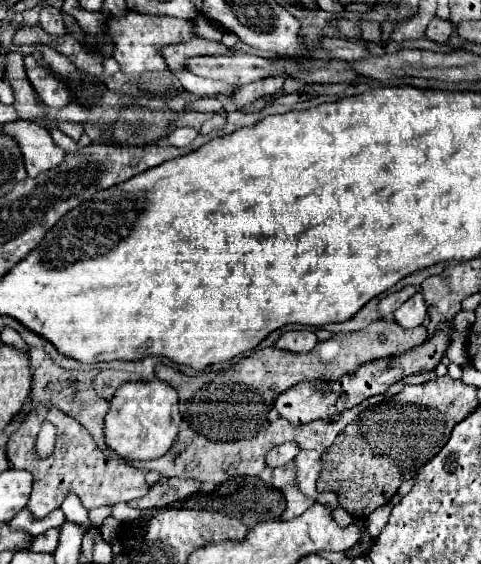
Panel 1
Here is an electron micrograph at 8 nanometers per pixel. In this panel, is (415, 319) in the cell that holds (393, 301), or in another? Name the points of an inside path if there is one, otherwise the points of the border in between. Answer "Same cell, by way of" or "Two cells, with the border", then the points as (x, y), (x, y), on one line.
Two cells, with the border (392, 319), (394, 311), (396, 311), (396, 309), (398, 309), (400, 305), (403, 305), (408, 299), (410, 299), (412, 295), (415, 295), (418, 289)

